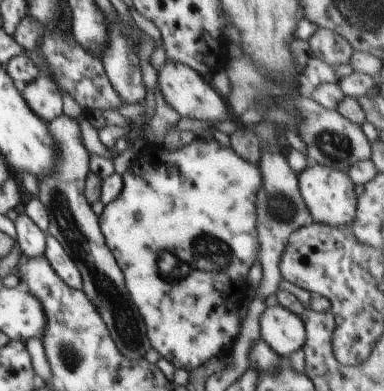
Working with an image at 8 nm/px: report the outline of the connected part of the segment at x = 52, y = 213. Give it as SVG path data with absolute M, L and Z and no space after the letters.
M61 113L53 122L47 124L47 128L53 136L56 161L52 171L38 180L39 191L36 194L48 212L50 223L47 234L54 236L64 246L73 262L76 262L82 276L82 291L97 307L122 355L130 359L144 357L152 348L146 324L130 297L123 271L107 246L99 217L91 209L85 196L86 176L90 171L90 152L83 145L79 121Z

